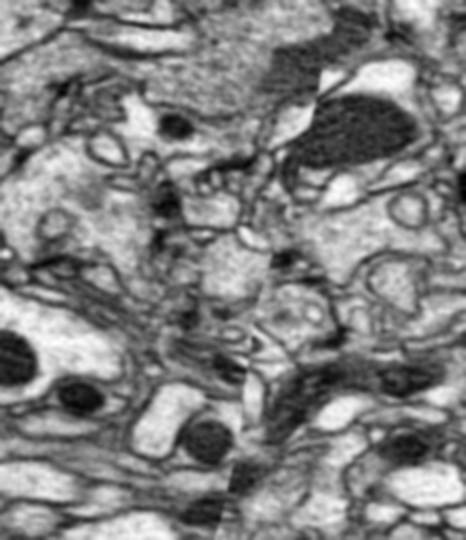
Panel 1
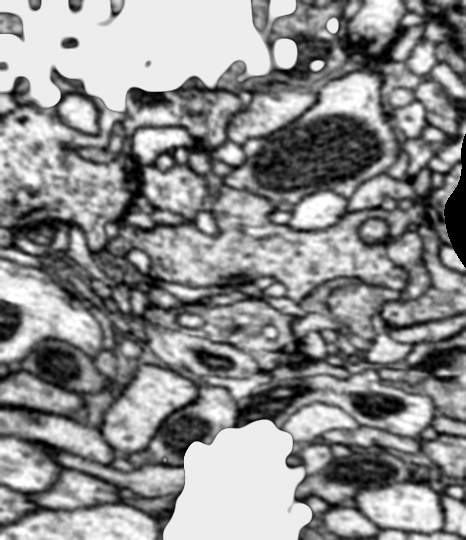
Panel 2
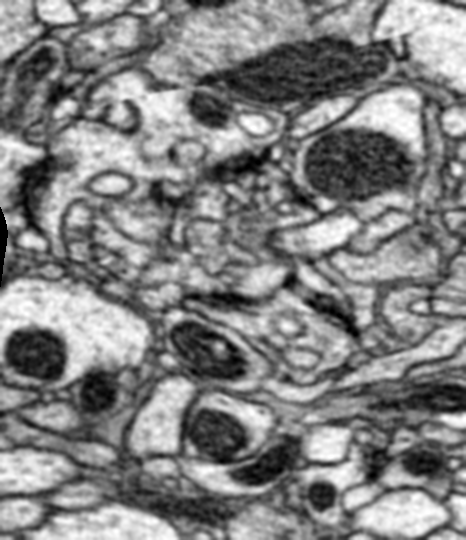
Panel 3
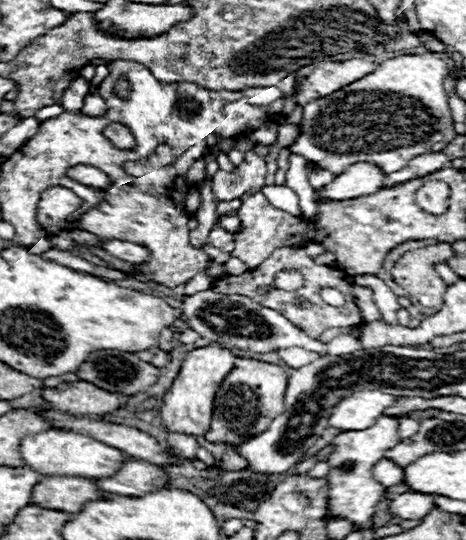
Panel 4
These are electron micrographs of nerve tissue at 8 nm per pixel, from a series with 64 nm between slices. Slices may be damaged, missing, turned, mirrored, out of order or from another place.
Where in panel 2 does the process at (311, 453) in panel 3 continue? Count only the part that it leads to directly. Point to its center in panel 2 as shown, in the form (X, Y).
(306, 425)

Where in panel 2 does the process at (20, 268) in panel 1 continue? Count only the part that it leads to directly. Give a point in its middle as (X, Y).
(2, 238)

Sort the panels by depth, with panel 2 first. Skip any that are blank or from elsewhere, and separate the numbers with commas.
2, 1, 4, 3

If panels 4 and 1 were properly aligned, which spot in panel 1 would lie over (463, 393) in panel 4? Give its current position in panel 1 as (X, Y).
(433, 398)

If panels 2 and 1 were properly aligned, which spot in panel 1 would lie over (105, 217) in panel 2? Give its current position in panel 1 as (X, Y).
(136, 241)

